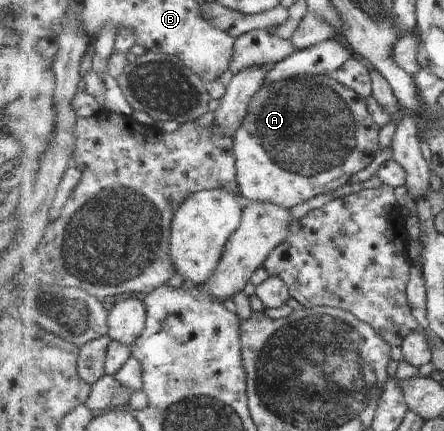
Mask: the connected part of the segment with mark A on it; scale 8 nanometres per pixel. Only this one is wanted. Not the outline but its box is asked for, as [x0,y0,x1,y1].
[233,75,381,209]

